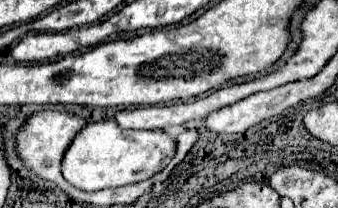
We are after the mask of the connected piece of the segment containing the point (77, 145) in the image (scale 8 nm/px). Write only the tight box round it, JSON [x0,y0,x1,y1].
[61,120,175,192]

